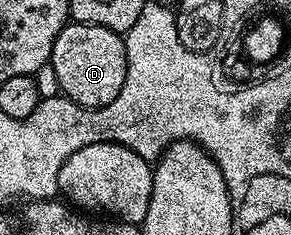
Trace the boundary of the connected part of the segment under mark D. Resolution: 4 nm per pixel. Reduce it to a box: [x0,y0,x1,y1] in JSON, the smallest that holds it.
[50,22,126,107]

